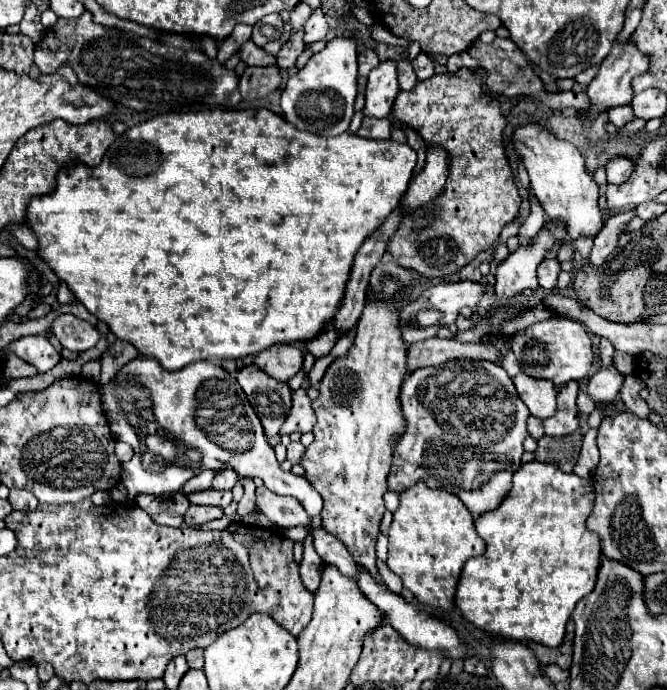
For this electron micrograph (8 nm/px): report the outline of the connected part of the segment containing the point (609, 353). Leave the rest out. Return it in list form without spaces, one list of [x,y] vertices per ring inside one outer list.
[[[601,338],[599,346],[599,357],[601,360],[601,367],[607,367],[613,363],[613,355],[615,348],[612,343],[606,339]]]

